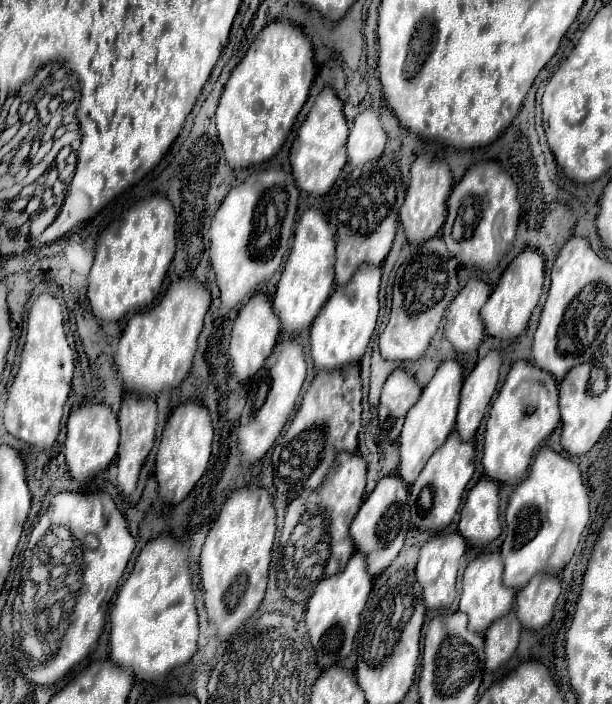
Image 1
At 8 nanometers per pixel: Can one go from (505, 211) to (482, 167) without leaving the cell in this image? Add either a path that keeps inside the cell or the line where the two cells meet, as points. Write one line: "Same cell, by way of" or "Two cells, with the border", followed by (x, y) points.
Same cell, by way of (508, 187)

